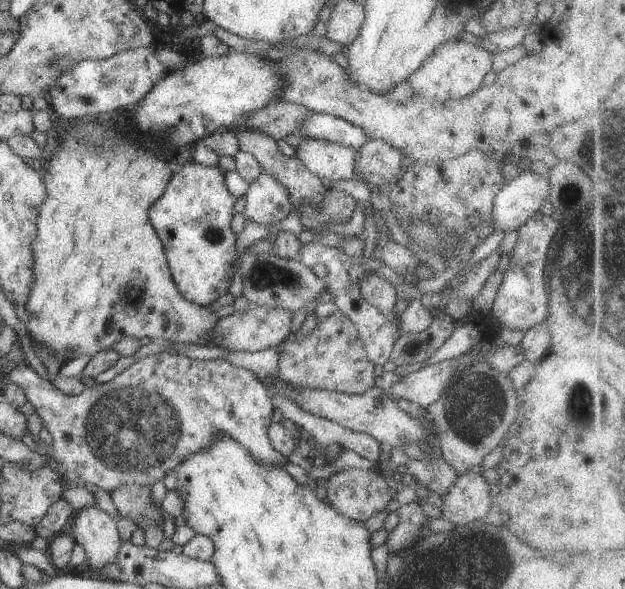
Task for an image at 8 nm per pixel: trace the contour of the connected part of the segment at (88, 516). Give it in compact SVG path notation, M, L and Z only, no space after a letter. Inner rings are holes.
M97 503L80 509L68 529L77 543L84 547L88 565L92 569L104 569L112 559L117 559L122 540L116 521Z

